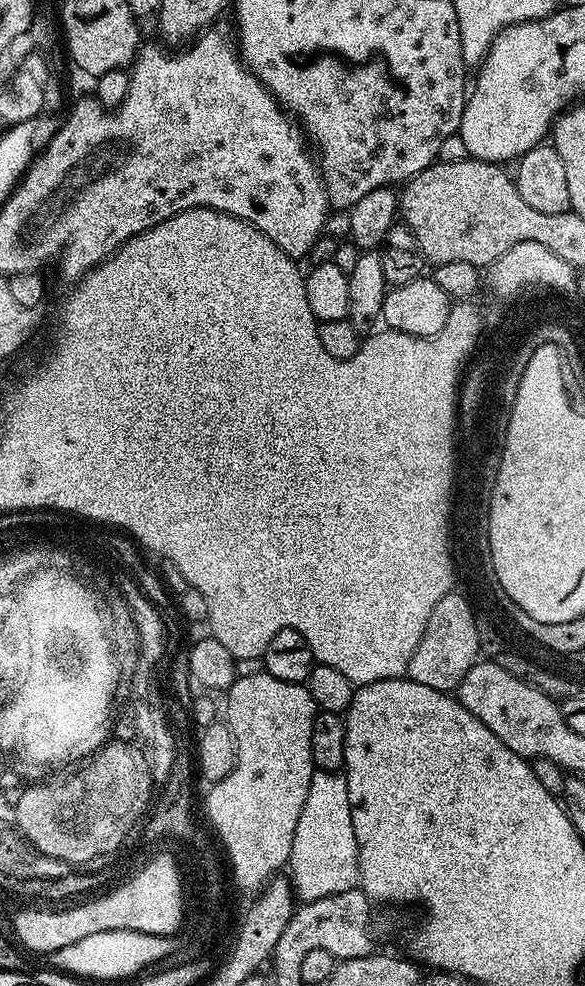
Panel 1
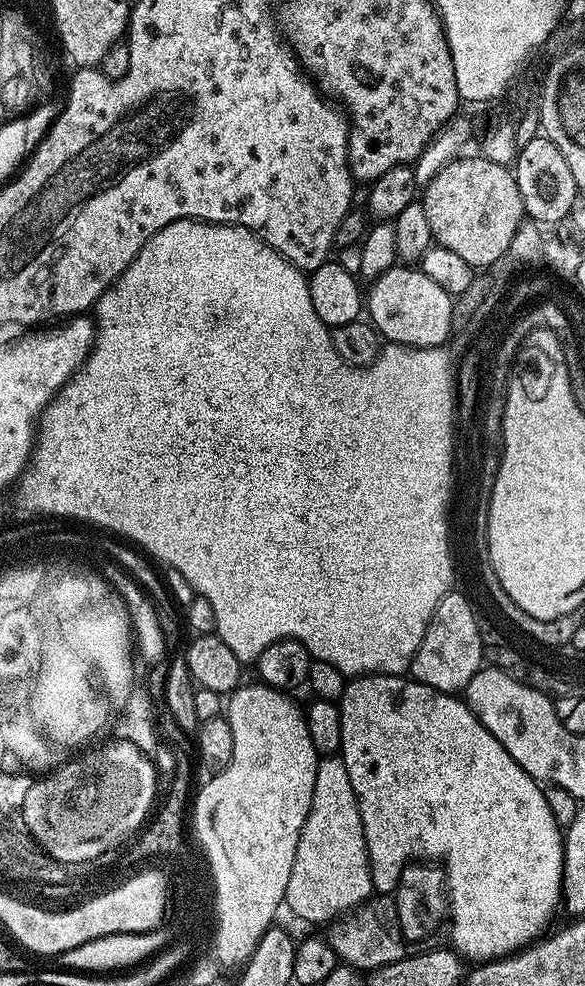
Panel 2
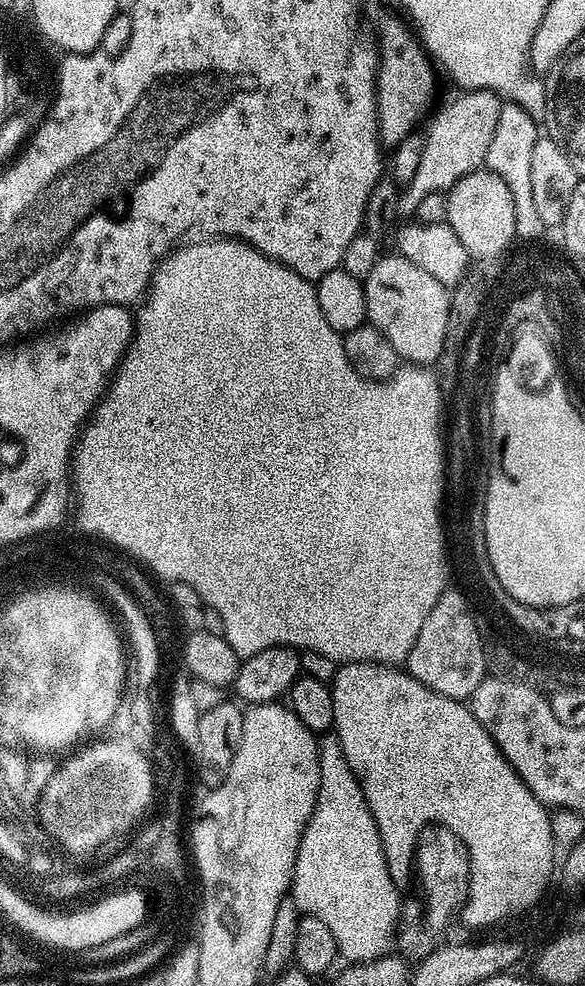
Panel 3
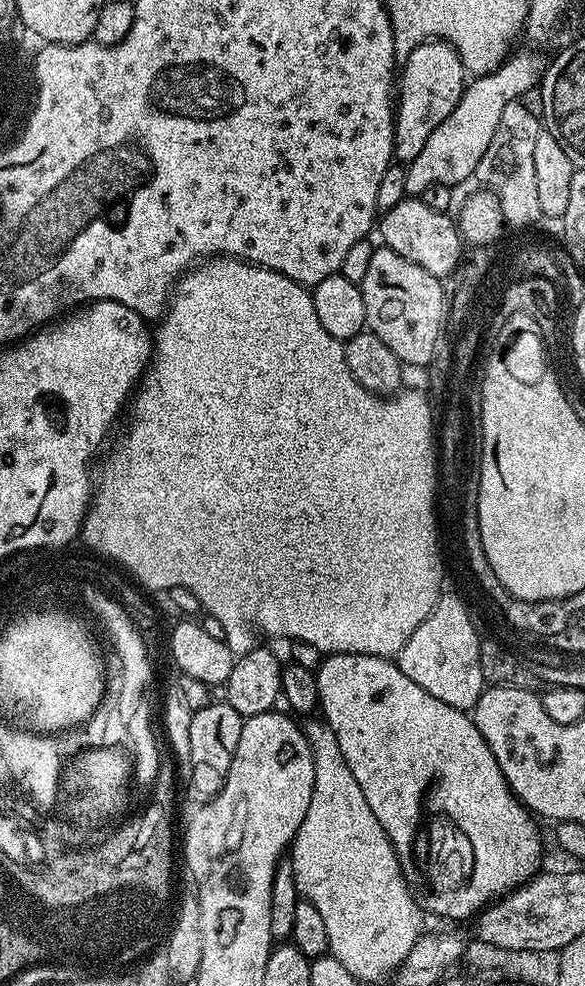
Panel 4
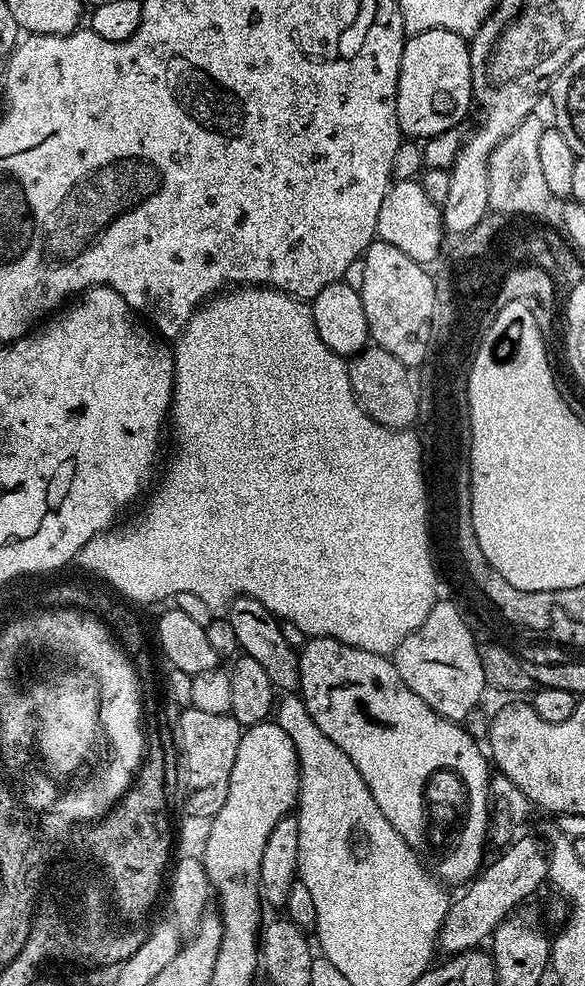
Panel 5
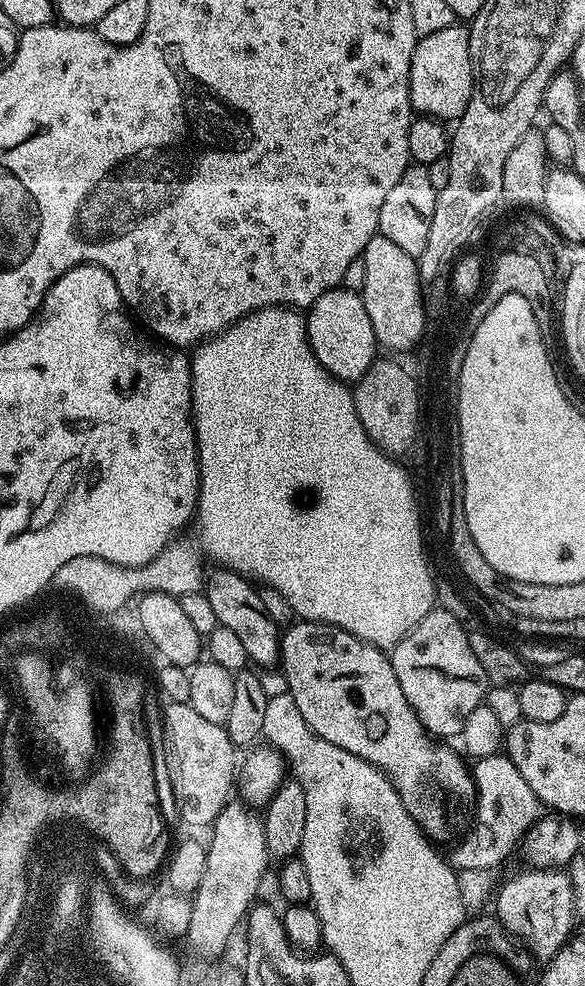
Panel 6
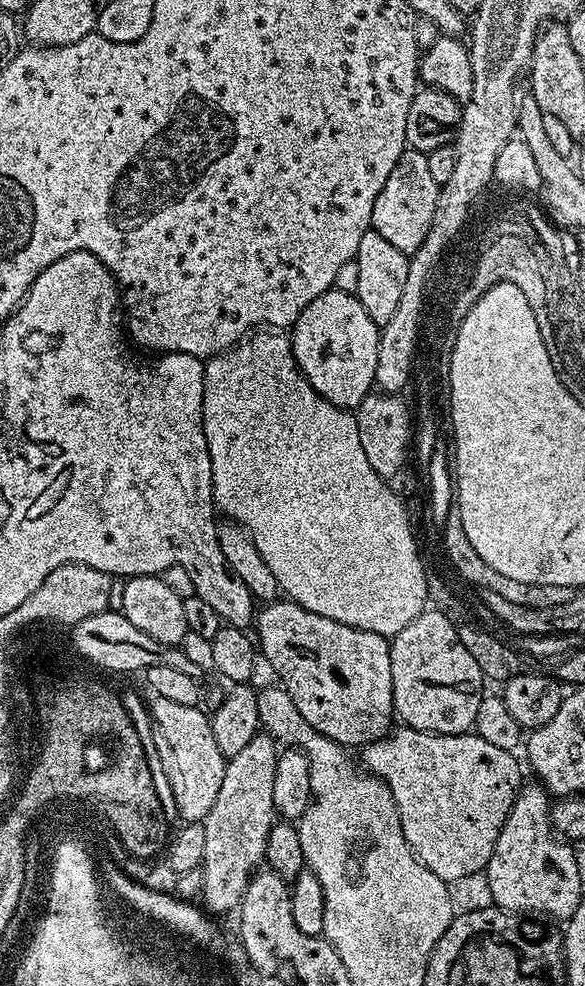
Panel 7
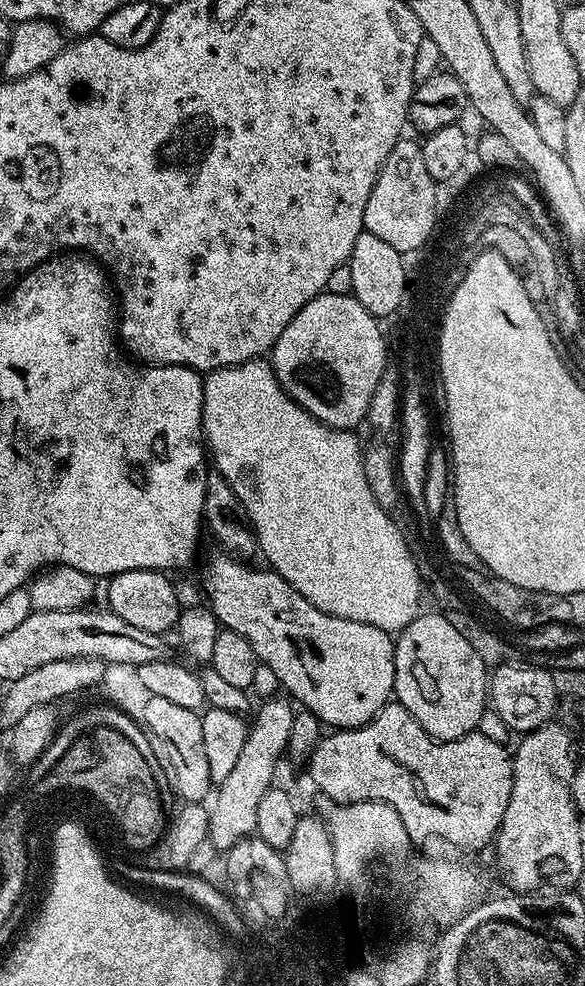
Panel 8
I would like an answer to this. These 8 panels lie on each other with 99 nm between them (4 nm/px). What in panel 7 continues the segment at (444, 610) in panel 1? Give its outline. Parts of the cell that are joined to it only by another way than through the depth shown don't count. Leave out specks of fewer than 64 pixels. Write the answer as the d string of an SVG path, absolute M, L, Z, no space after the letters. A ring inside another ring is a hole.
M437 610L421 612L410 626L406 626L388 645L390 650L390 678L392 679L392 706L397 717L414 730L433 732L434 735L467 733L475 722L479 703L486 695L486 679L470 650L462 644L457 627L450 618Z

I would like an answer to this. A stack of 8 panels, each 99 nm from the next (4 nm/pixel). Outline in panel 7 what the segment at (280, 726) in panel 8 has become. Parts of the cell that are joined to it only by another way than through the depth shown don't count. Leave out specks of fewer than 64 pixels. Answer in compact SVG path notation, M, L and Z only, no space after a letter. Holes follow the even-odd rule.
M257 734L239 754L227 757L218 802L210 806L210 814L202 821L206 834L202 904L209 913L239 909L252 873L265 863L266 838L270 838L276 812L273 787L277 755L277 741Z

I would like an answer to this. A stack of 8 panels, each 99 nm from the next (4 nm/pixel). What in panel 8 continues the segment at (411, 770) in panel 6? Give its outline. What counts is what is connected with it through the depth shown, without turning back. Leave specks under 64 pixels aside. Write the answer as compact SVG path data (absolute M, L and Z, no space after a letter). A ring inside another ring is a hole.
M227 554L219 555L209 562L208 569L204 572L204 592L208 595L207 603L210 605L219 623L225 629L236 631L246 638L247 642L250 642L250 646L254 648L254 654L257 656L259 663L270 666L274 670L274 674L278 674L281 689L301 709L308 709L314 713L320 720L321 725L328 727L329 724L330 727L328 728L332 730L360 728L375 719L385 704L389 702L396 687L396 641L393 633L383 632L378 626L370 626L366 622L354 622L353 620L326 614L322 610L315 608L310 602L306 602L306 598L302 598L302 594L298 594L298 590L294 590L294 586L290 586L290 582L286 582L286 578L282 578L277 572L273 572L264 566L252 568L256 566L249 566L247 563L241 562Z

